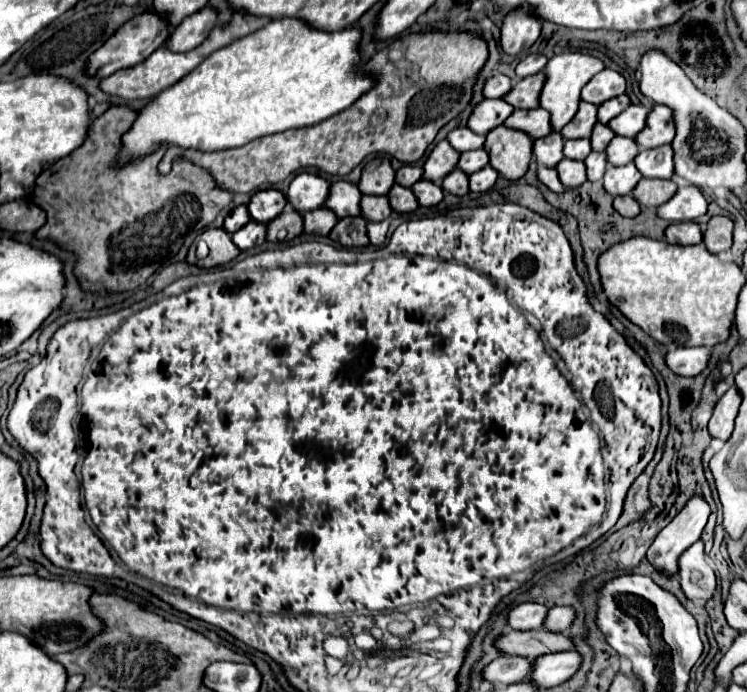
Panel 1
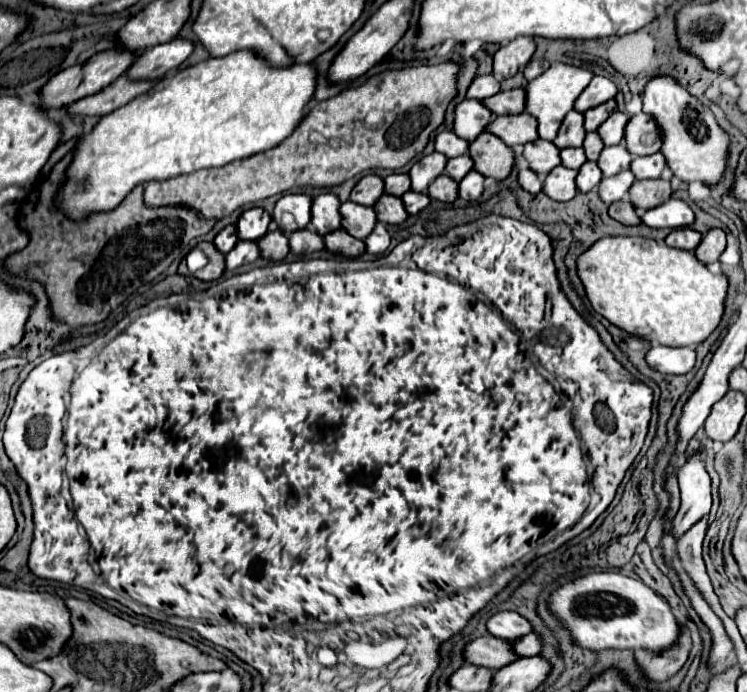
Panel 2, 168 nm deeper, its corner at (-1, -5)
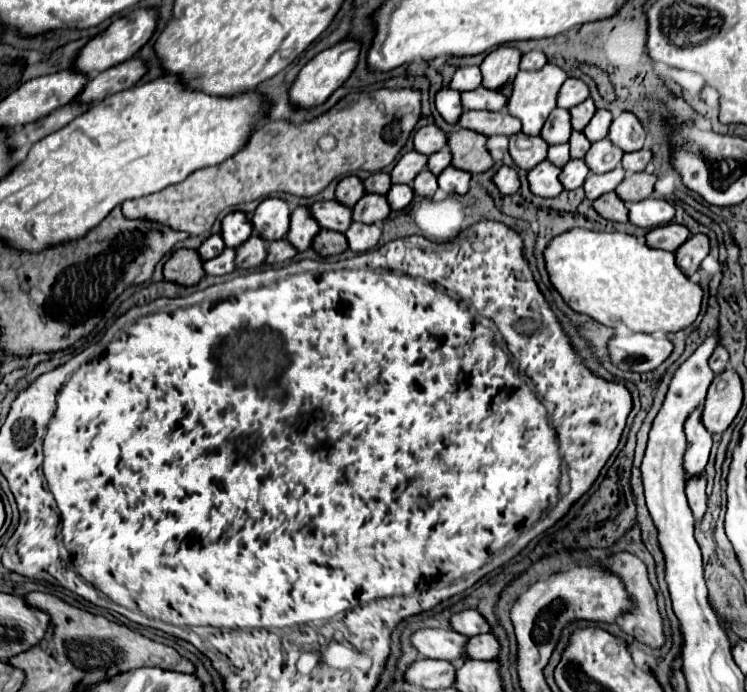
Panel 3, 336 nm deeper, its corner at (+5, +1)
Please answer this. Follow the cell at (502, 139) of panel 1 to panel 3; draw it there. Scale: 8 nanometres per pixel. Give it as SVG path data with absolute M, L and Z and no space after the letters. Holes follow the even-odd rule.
M456 130L448 136L448 148L452 152L452 166L470 174L486 172L492 168L492 156L486 150L486 138L472 130Z

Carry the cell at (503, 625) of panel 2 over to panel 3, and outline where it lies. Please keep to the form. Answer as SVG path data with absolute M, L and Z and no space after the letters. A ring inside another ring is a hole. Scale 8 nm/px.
M462 610L462 612L452 614L450 628L460 632L462 636L476 636L476 634L484 634L490 630L488 622L476 610Z

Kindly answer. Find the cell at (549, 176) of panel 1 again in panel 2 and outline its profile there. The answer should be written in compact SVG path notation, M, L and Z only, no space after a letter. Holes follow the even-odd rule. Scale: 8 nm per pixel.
M520 170L518 172L518 182L526 192L542 192L542 180L532 172L532 170Z

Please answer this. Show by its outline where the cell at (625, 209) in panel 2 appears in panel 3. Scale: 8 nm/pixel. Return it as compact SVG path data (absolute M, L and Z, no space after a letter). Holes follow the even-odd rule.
M608 192L608 194L600 196L600 200L594 200L592 206L606 220L612 220L612 222L628 222L626 204L614 192Z

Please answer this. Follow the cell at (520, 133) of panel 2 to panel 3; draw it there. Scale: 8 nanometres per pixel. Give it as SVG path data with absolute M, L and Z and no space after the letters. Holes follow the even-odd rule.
M466 110L464 116L456 122L456 126L474 130L484 136L494 136L494 134L504 134L512 136L520 132L520 120L514 120L510 114L504 112L488 112L488 110Z

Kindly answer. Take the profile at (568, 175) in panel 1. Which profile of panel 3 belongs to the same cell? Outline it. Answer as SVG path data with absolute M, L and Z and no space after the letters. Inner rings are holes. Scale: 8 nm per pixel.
M548 160L540 162L536 168L532 168L528 172L528 186L530 186L530 192L536 194L536 196L542 196L542 198L554 198L558 196L564 188L558 180L558 174L562 170L554 164L550 164Z

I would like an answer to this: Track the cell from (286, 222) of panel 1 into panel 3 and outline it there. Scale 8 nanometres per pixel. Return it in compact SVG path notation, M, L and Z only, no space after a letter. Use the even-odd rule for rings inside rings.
M252 234L238 250L236 250L236 268L258 268L262 266L266 258L266 242L262 238L258 238L256 234Z

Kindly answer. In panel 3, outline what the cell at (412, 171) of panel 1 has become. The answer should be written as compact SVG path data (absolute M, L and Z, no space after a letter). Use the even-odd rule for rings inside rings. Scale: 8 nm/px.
M386 172L370 174L362 184L364 184L366 194L386 194L390 188L390 174Z

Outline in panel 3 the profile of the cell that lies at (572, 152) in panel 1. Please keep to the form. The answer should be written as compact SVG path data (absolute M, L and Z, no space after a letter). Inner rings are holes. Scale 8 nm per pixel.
M556 144L556 146L550 146L550 148L548 148L548 156L546 156L546 160L550 160L552 164L556 164L558 168L564 168L566 162L570 160L568 144Z

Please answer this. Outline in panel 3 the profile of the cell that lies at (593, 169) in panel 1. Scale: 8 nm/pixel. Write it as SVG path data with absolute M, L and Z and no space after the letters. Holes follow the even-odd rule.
M570 160L560 172L560 182L566 190L574 190L584 184L586 176L588 176L586 162L584 160Z

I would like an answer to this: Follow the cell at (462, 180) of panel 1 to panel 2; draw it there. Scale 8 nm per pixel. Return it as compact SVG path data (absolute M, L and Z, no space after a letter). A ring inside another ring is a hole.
M442 174L428 186L428 196L432 200L454 202L458 198L458 182L454 182L448 174Z

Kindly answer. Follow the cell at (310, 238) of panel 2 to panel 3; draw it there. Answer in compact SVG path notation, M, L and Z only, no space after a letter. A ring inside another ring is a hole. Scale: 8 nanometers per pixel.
M276 240L268 244L266 264L282 264L286 260L292 260L294 256L296 256L296 250L288 240Z

